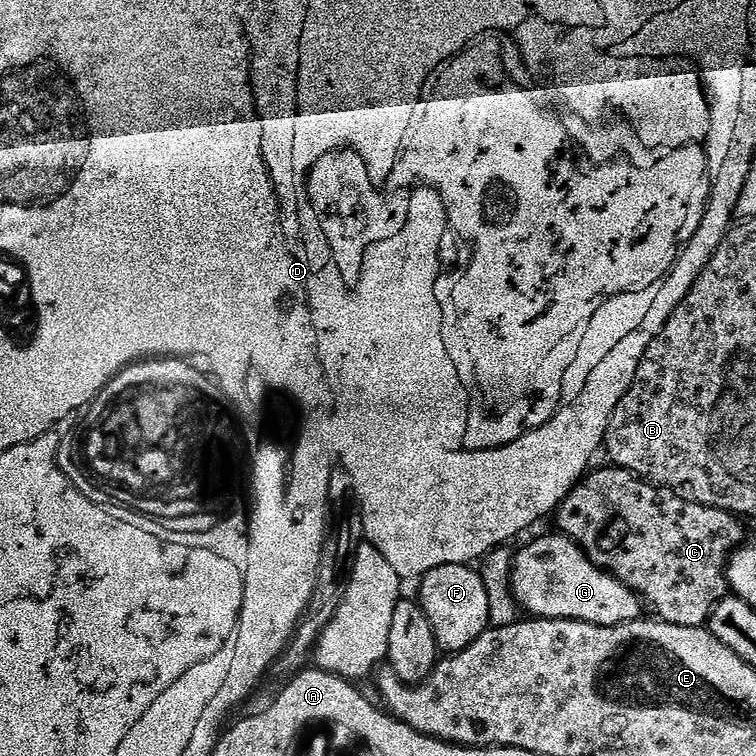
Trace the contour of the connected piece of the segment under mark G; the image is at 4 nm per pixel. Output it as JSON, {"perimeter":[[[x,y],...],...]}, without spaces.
{"perimeter":[[[560,532],[539,540],[536,580],[532,580],[530,569],[516,566],[512,569],[510,587],[519,609],[535,619],[584,621],[587,624],[613,628],[632,623],[644,611],[635,592],[630,591],[603,568],[597,567],[574,541]]]}

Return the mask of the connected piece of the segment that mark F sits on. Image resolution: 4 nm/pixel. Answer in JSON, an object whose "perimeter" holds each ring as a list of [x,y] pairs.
{"perimeter":[[[466,564],[438,566],[438,570],[430,570],[422,577],[418,587],[418,603],[433,627],[441,653],[455,654],[466,650],[483,632],[488,631],[490,601],[481,573],[475,567]]]}

